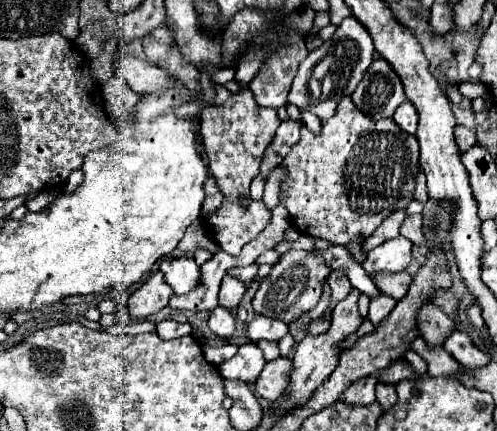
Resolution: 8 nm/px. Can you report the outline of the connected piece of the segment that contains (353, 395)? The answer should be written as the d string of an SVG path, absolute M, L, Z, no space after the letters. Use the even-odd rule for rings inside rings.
M365 376L357 382L354 382L348 389L341 400L349 402L349 404L359 404L359 406L367 406L371 402L375 402L375 387L377 379L375 376Z

